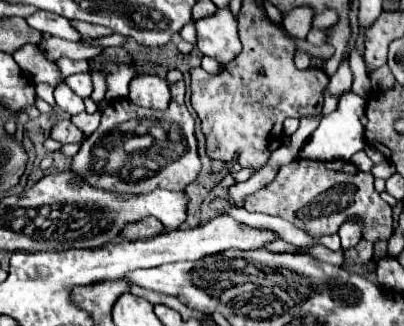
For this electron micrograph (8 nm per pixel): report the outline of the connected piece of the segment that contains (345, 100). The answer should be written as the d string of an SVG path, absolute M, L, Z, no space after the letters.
M345 91L339 99L337 109L331 115L325 115L319 123L319 127L311 133L311 137L307 139L307 143L303 145L303 149L299 151L299 157L303 159L323 159L323 161L331 161L331 159L351 159L353 153L361 151L365 147L365 137L363 137L363 125L361 119L365 115L365 101L359 101L359 95L353 91Z

